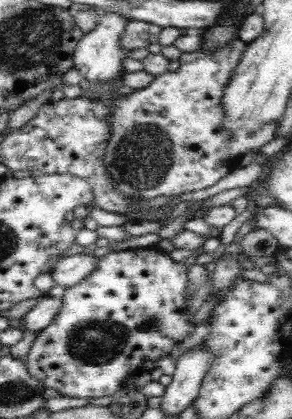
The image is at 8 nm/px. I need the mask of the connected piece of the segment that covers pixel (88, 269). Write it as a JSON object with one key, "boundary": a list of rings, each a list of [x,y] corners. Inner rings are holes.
{"boundary":[[[86,252],[74,254],[74,256],[60,259],[51,276],[56,285],[72,288],[90,273],[96,271],[99,260],[100,258],[94,257],[93,254],[86,254]]]}

